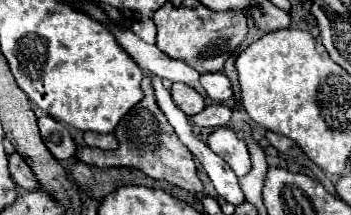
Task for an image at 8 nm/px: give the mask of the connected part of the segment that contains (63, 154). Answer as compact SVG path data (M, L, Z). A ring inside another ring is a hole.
M43 115L37 119L39 123L39 131L41 131L41 139L47 145L47 149L53 153L55 159L71 159L75 155L75 143L71 139L71 133L67 131L67 127L63 123L59 123L57 119Z

